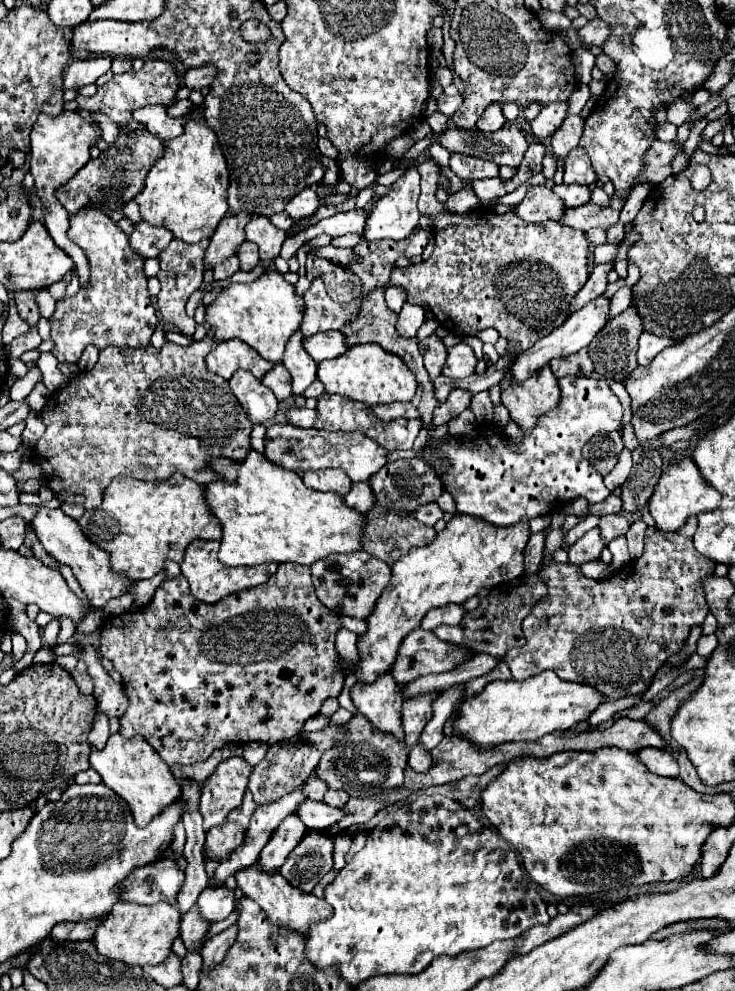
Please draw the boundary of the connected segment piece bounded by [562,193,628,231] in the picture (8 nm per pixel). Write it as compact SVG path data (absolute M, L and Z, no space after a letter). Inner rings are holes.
M614 193L606 207L586 203L586 205L580 205L576 209L568 209L562 223L570 225L570 227L576 227L580 231L588 231L590 227L608 229L608 227L618 223L618 217L620 217L620 211L622 211L626 199L628 197L618 197L618 193Z

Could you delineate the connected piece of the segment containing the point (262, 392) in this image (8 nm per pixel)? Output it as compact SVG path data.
M236 371L228 383L240 405L244 405L252 423L266 423L276 415L276 395L264 387L260 379L256 379L250 371Z

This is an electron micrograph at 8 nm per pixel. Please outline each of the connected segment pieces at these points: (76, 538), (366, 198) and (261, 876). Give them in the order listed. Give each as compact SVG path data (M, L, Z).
M40 507L40 511L36 513L34 521L32 521L34 529L36 529L36 535L42 543L42 547L54 557L58 559L60 563L66 563L70 565L74 577L78 579L86 599L90 601L92 607L106 607L110 599L116 599L120 595L126 595L130 593L130 589L134 587L134 579L126 577L124 573L114 573L112 567L110 567L110 555L106 555L104 549L100 549L98 545L94 545L80 529L80 525L66 517L60 509L46 509L46 507Z
M375 181L369 187L362 189L356 197L356 209L361 209L366 206L368 202L370 202L375 196L373 187L377 186L378 183Z
M256 865L242 869L236 873L238 879L238 887L242 887L244 895L254 899L264 913L270 917L270 921L274 925L286 925L302 935L308 933L310 923L314 921L324 921L326 917L330 917L330 913L334 913L334 909L330 909L330 905L324 899L318 899L316 895L306 895L300 889L294 889L278 871L276 873L262 873L262 869L256 869Z

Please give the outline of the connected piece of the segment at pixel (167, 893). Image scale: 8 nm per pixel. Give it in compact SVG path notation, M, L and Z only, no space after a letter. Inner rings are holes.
M166 857L158 863L134 869L134 873L130 873L130 877L118 885L118 891L122 893L122 901L138 905L154 905L158 901L174 903L182 883L184 871L178 869L174 859Z

